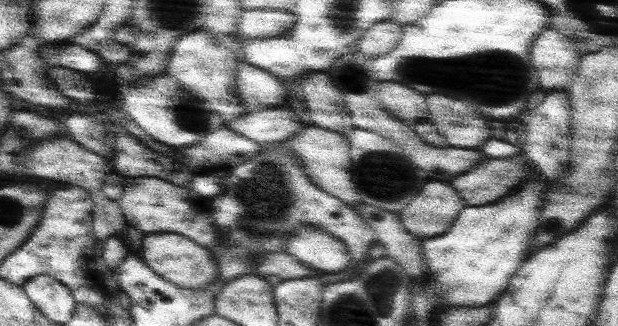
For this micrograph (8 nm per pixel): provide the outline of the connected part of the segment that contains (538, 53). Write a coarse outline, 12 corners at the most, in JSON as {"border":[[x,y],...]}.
{"border":[[547,28],[533,41],[533,67],[579,66],[575,44]]}

